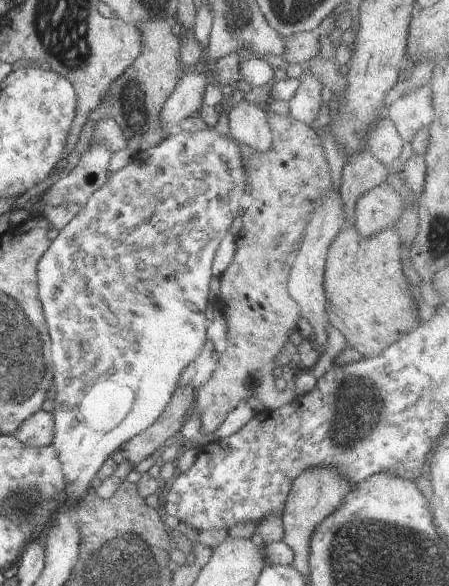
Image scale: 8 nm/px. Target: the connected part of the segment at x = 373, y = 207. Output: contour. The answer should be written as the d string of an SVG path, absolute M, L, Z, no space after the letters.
M384 182L369 189L356 200L356 229L362 237L372 237L380 229L395 229L402 215L403 201L398 199L398 193Z

